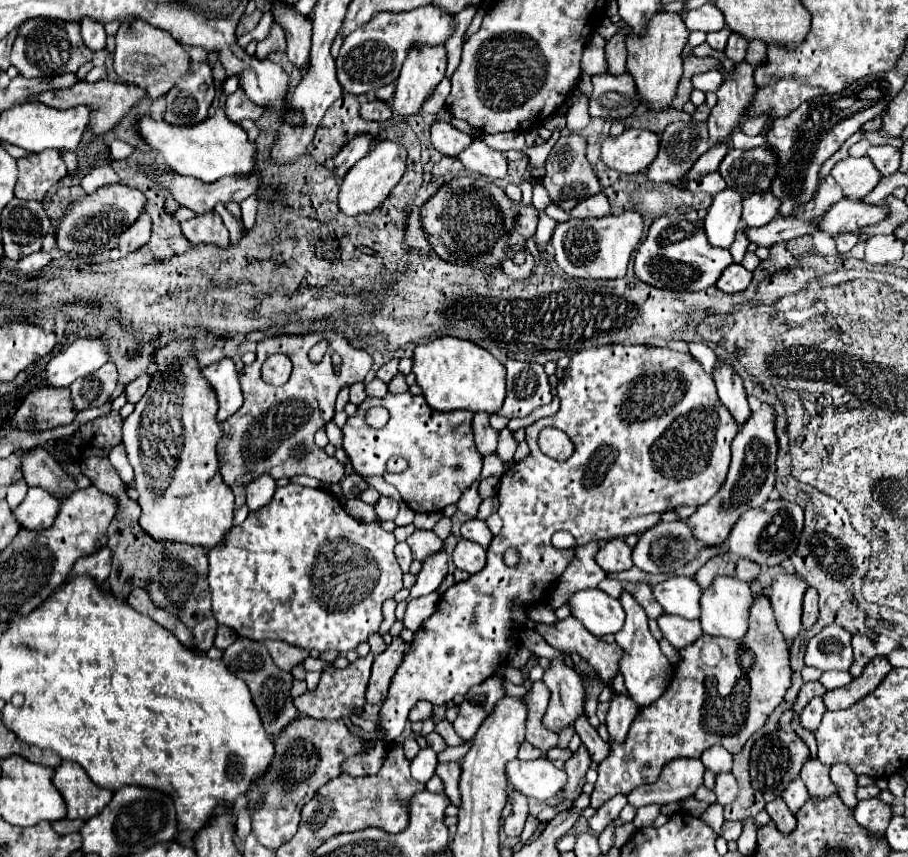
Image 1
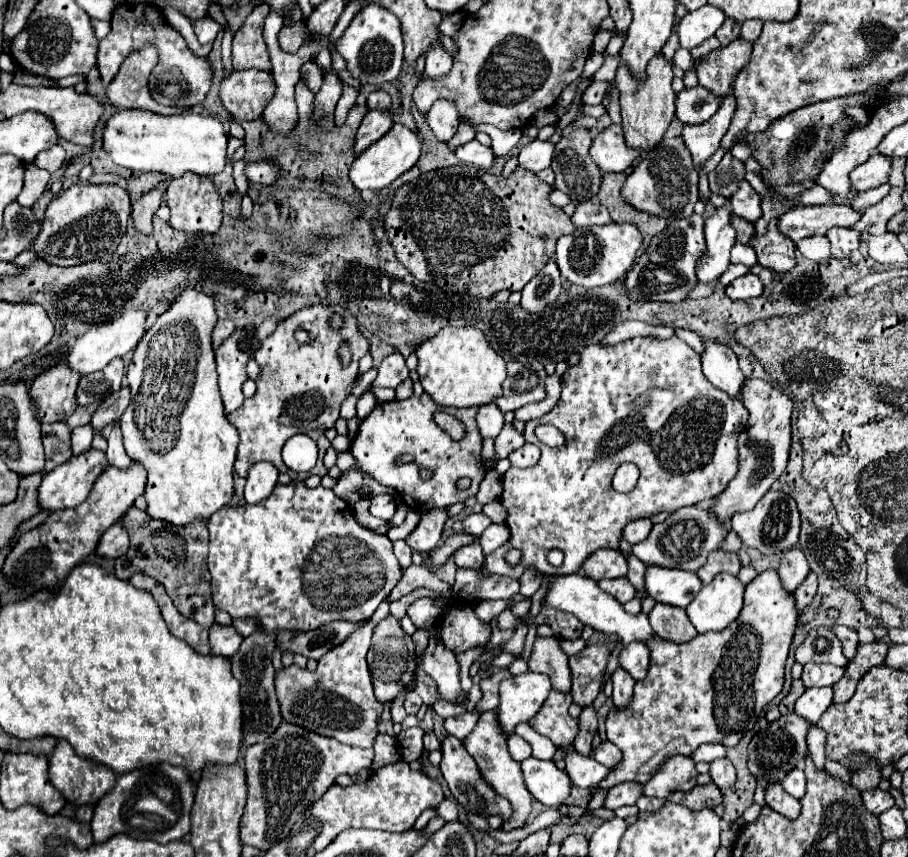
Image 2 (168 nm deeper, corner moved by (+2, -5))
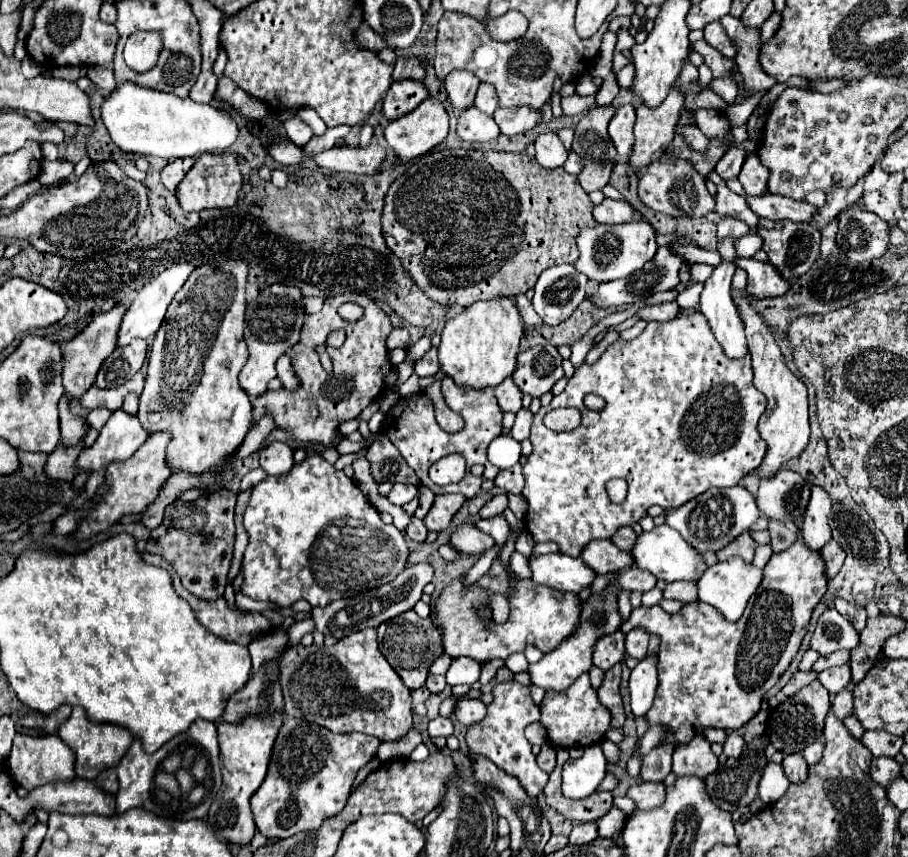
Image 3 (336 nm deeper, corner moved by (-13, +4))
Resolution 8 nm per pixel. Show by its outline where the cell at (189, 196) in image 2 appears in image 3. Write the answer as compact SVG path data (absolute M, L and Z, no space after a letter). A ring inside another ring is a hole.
M233 153L223 155L199 155L195 165L187 171L185 179L177 187L177 201L185 213L203 209L227 209L233 207L241 191L241 171Z

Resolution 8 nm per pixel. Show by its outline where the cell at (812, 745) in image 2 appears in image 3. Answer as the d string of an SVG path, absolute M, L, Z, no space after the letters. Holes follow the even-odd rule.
M845 687L839 695L835 695L833 701L831 701L831 705L833 705L835 717L841 719L841 721L845 721L847 715L851 715L851 711L853 711L853 703L851 703L851 687Z

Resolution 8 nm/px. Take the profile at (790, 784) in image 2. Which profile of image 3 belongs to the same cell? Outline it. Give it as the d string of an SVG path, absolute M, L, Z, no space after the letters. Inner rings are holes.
M813 743L811 747L807 747L807 749L803 751L803 757L805 757L805 761L807 761L809 767L813 767L813 765L819 763L821 751L823 751L823 743Z

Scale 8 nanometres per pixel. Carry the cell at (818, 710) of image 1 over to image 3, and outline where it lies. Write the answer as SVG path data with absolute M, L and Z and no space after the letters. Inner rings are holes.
M849 665L833 667L833 669L827 669L827 671L819 673L819 681L829 691L829 695L837 695L841 689L847 687L847 683L851 683Z

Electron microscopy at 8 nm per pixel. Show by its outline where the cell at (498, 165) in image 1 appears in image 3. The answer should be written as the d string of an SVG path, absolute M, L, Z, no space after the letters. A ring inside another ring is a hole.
M471 107L459 115L457 135L459 139L469 143L489 143L499 137L499 127L493 121L493 117Z

